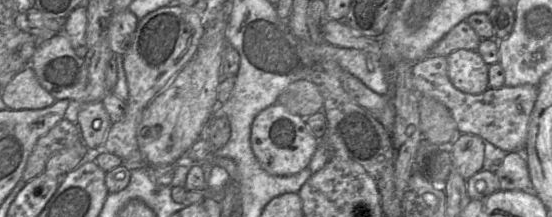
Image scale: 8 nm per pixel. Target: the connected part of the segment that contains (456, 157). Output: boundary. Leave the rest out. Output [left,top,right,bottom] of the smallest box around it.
[449,134,485,179]

